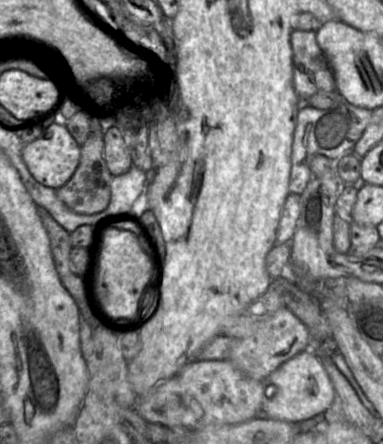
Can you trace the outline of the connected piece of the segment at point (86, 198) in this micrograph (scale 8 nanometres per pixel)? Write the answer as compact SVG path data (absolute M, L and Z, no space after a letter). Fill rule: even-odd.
M91 132L80 146L80 160L71 178L56 189L56 195L69 209L77 214L93 215L105 210L110 201L112 175L104 158L104 132Z

